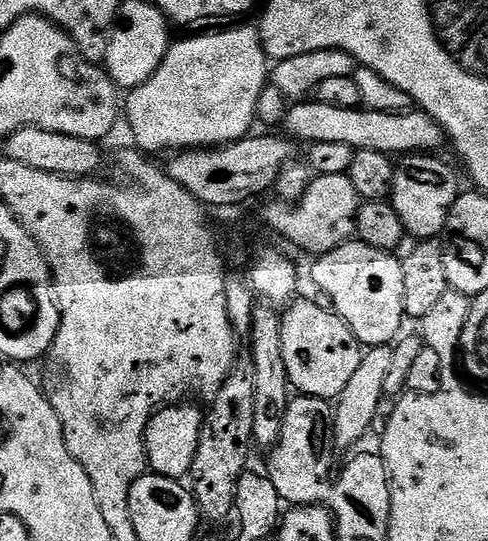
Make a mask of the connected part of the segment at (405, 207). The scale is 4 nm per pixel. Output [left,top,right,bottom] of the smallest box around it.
[391,155,459,239]

